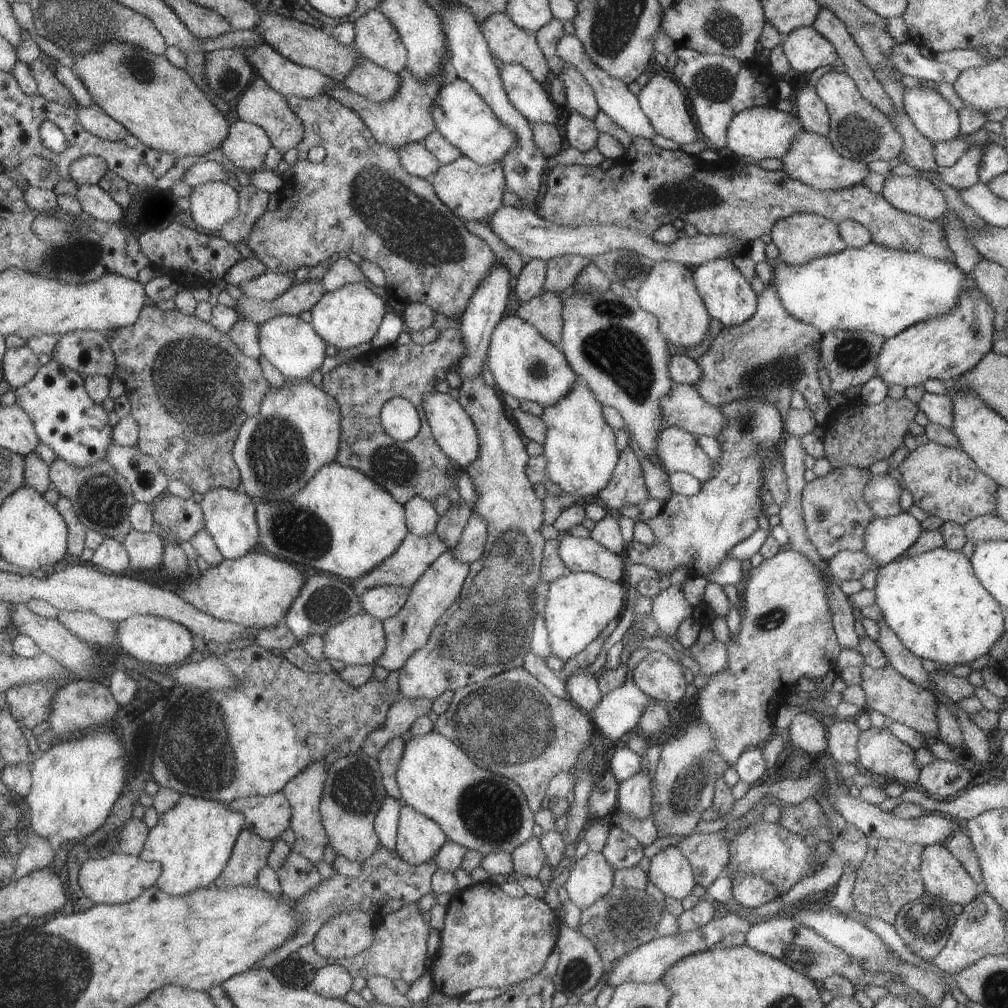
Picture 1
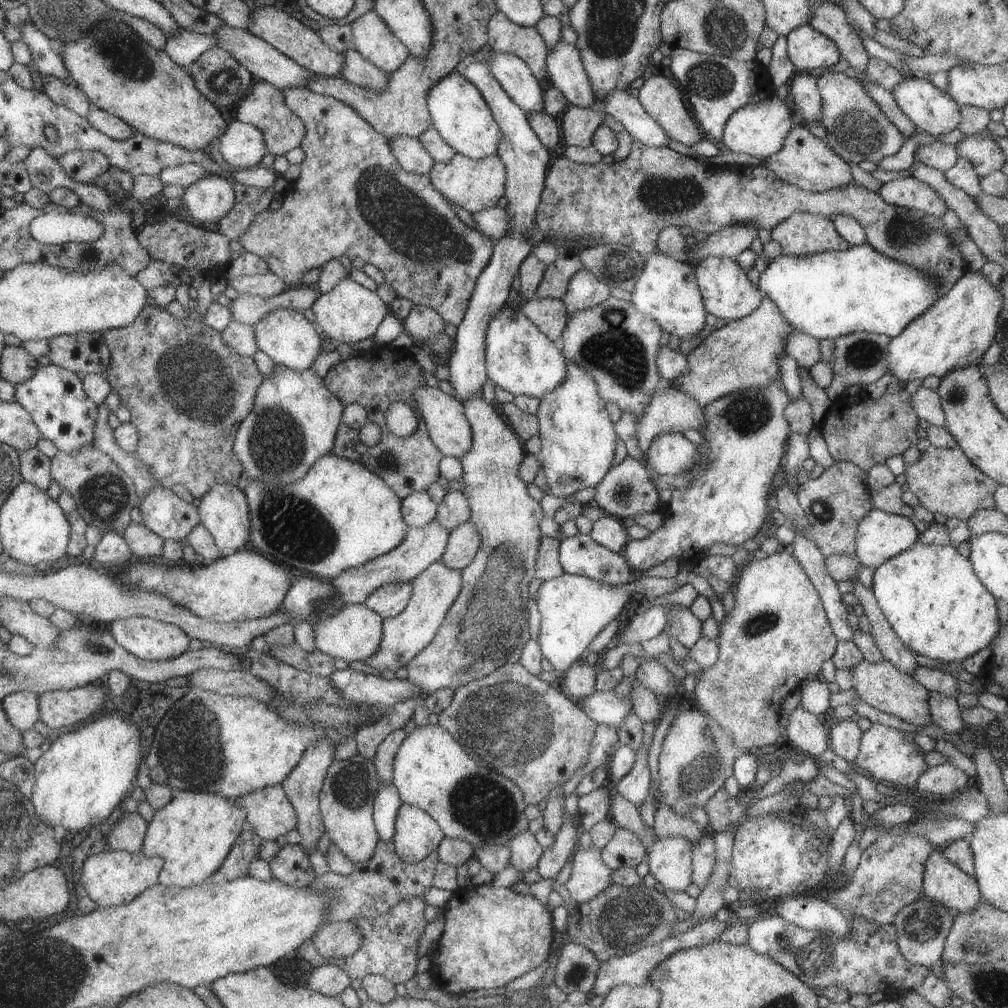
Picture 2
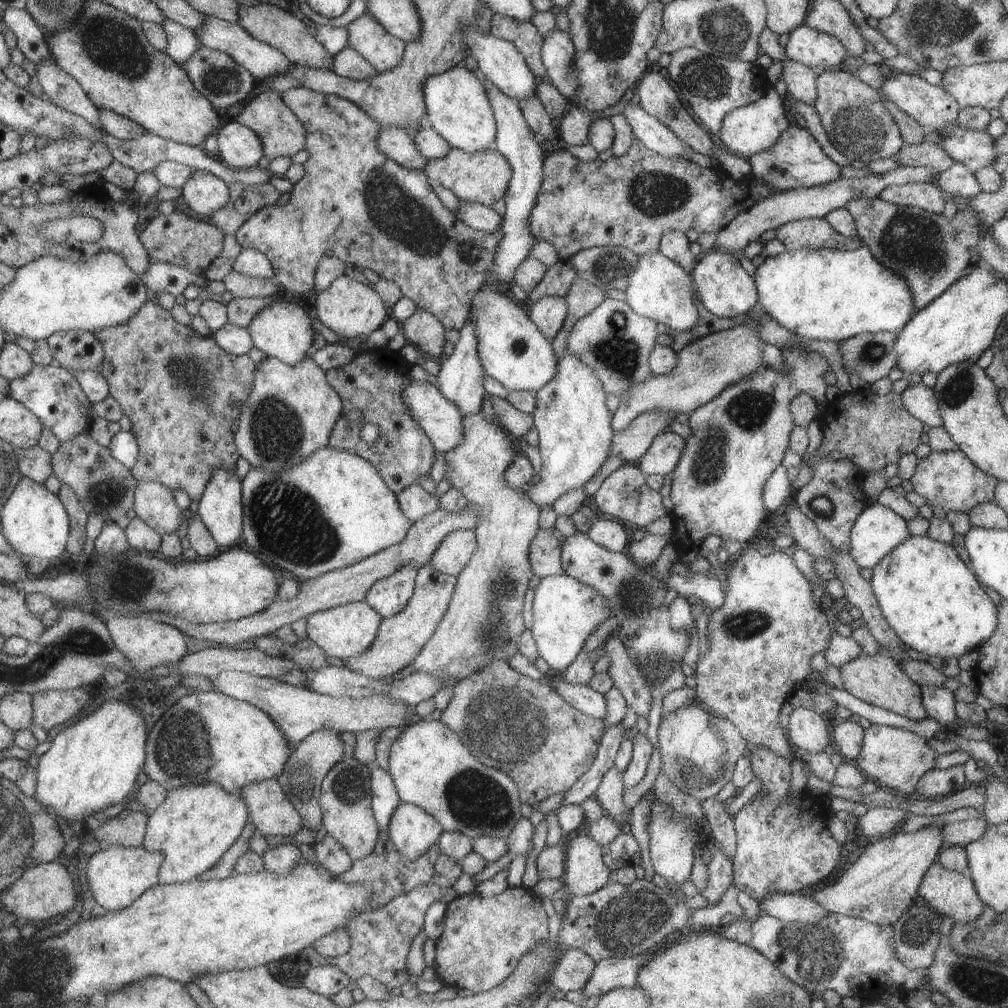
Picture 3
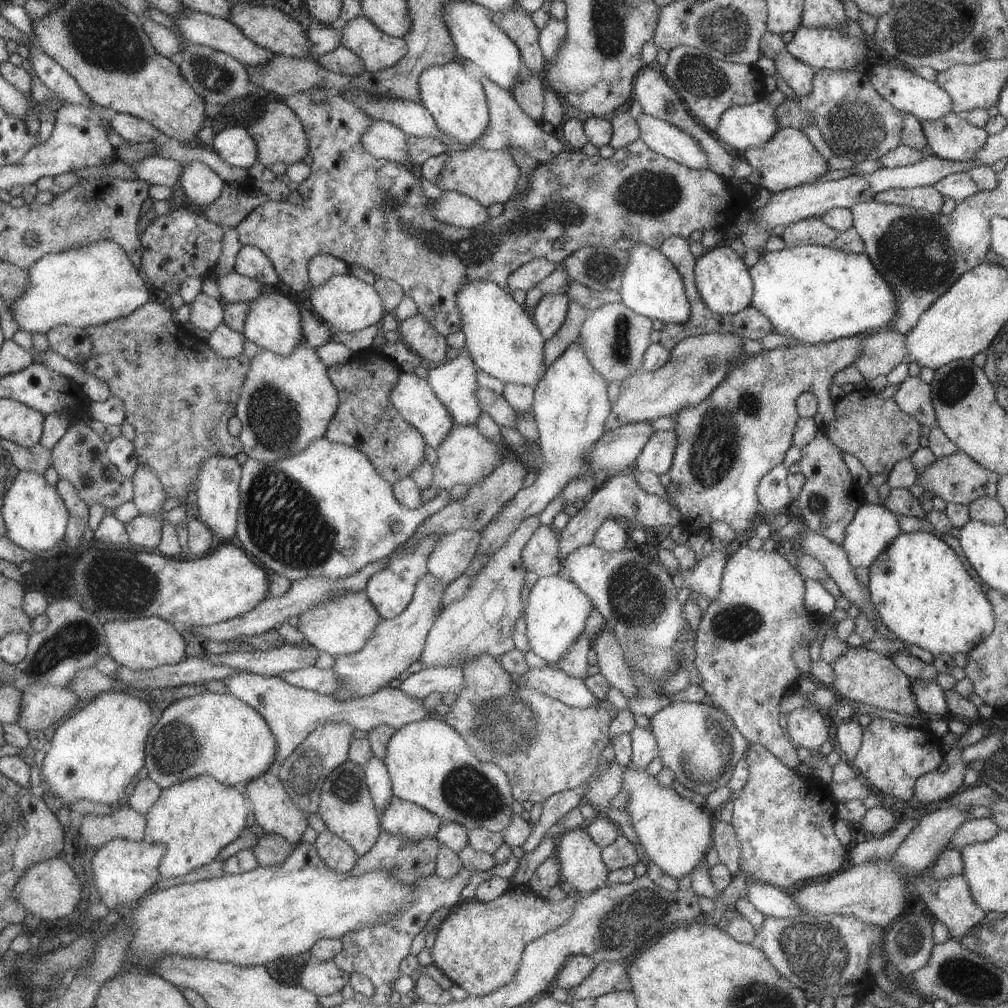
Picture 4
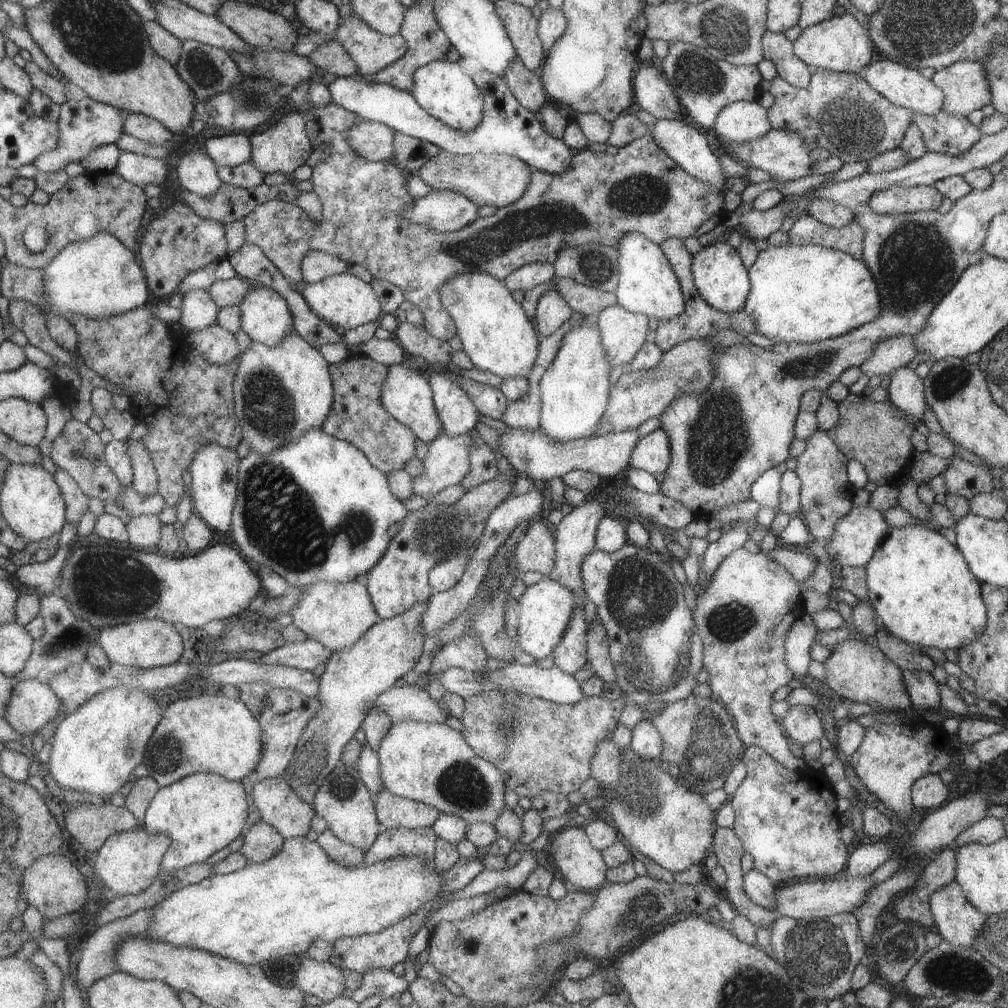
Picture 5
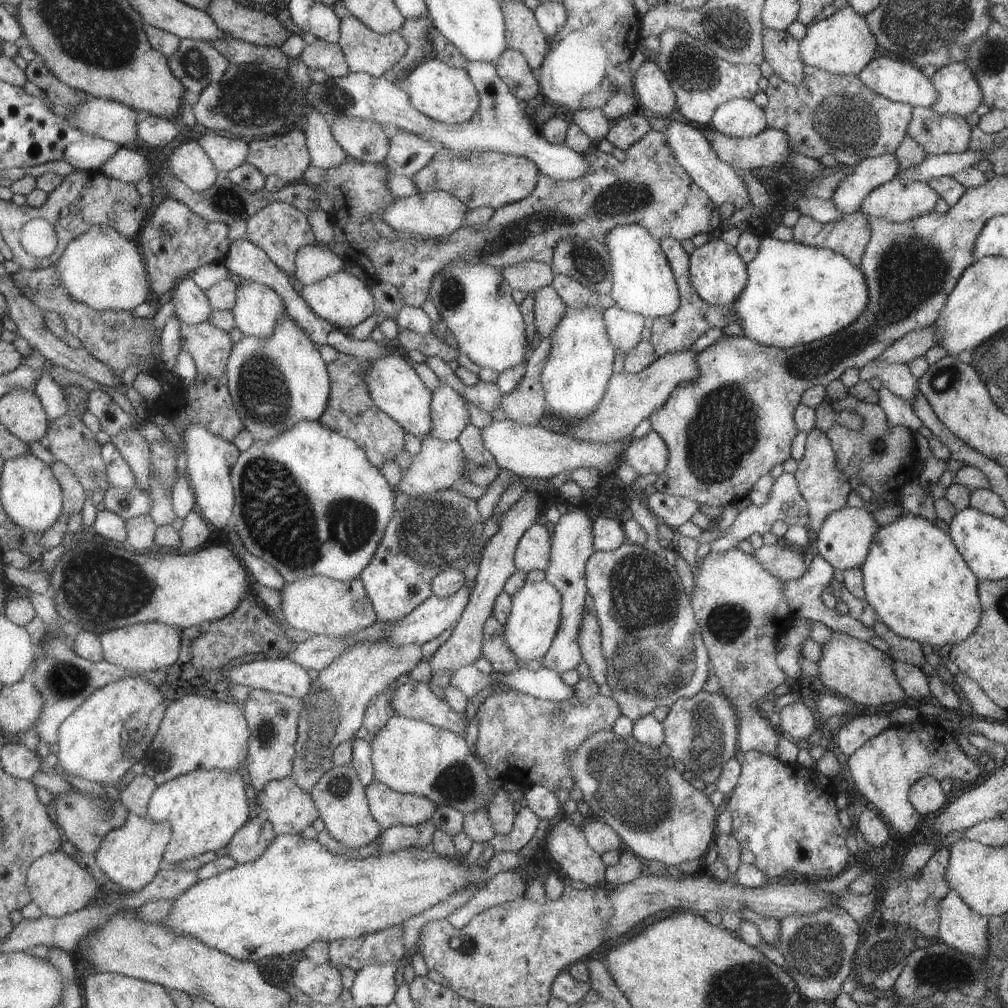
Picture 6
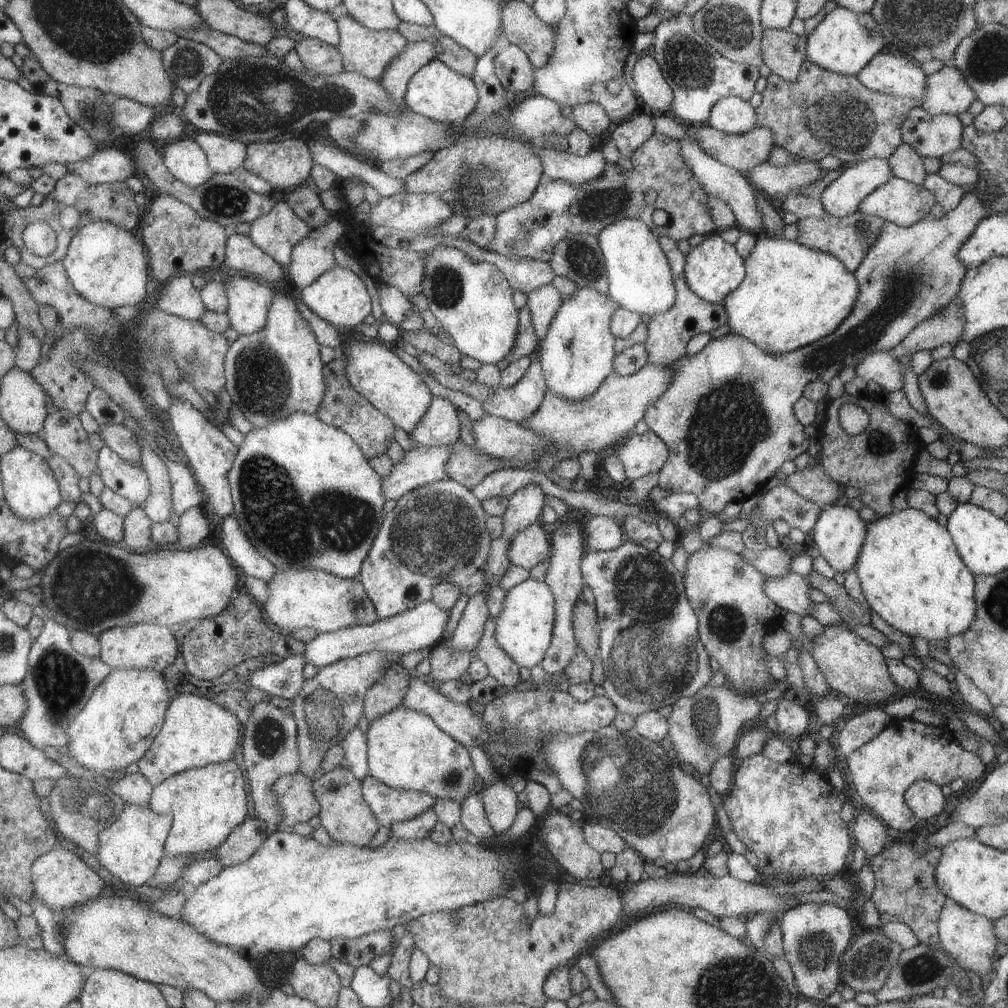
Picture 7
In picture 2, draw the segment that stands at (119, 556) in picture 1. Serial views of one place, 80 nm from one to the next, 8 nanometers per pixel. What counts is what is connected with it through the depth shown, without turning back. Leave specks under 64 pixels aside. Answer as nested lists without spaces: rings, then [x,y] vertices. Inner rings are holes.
[[[105,532],[101,536],[101,540],[94,547],[94,555],[91,563],[100,569],[115,568],[115,566],[125,566],[133,560],[133,556],[125,544],[122,536],[117,532]]]

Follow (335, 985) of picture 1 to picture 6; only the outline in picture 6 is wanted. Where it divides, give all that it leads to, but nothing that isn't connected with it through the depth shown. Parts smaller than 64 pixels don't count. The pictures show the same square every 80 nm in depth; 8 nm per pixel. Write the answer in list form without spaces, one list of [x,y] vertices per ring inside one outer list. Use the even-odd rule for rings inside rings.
[[[307,957],[295,964],[291,982],[297,990],[307,994],[311,1001],[322,1005],[332,1005],[342,990],[337,967],[329,963],[314,965]]]

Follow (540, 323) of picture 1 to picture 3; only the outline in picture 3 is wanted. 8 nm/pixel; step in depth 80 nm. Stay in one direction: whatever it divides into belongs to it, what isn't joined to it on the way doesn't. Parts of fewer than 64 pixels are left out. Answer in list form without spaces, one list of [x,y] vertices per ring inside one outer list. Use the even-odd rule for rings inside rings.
[[[545,296],[536,302],[525,302],[528,318],[551,341],[563,326],[567,317],[567,304],[563,297]]]

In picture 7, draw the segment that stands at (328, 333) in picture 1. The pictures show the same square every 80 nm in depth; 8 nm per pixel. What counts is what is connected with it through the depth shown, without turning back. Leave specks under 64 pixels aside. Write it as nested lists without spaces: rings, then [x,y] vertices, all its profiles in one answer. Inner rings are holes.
[[[337,264],[325,272],[320,272],[319,276],[311,281],[311,284],[301,289],[301,303],[312,310],[321,320],[342,332],[352,332],[353,326],[362,322],[363,318],[371,312],[371,298],[365,284],[357,274]]]

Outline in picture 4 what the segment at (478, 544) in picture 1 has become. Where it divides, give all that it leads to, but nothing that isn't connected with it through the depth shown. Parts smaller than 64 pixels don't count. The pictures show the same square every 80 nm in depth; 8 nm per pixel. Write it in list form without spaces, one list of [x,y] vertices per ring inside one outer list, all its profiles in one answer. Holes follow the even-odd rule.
[[[457,529],[445,534],[428,556],[427,573],[448,585],[470,565],[481,538],[480,531]]]

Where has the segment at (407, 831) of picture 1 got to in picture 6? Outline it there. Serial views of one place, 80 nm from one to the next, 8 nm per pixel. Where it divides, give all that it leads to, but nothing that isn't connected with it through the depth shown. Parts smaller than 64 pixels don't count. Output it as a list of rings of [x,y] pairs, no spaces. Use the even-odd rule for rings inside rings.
[[[371,781],[364,787],[369,812],[380,830],[395,825],[411,826],[430,818],[435,805],[423,795],[392,791],[379,781]]]

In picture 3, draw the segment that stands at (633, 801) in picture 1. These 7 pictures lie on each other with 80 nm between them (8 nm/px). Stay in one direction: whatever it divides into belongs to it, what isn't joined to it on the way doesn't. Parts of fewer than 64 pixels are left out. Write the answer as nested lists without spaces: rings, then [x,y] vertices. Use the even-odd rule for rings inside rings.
[[[637,732],[632,740],[630,762],[621,774],[623,790],[637,786],[644,778],[651,752],[653,752],[653,746],[651,746],[649,740],[643,734]]]

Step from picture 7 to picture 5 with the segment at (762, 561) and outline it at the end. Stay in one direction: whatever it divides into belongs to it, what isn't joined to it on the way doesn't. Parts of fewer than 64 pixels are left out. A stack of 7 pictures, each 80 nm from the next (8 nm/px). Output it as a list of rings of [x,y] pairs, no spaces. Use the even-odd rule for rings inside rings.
[[[781,544],[771,548],[765,554],[771,561],[782,566],[798,584],[813,572],[815,563],[817,563],[811,556],[799,553],[797,550],[792,550]]]

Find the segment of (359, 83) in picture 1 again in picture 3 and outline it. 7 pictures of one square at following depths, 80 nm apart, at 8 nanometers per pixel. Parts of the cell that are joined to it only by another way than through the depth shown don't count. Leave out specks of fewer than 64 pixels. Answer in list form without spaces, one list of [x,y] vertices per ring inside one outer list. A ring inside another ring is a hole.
[[[343,47],[331,57],[330,69],[337,74],[352,81],[360,81],[365,77],[373,76],[376,70],[351,47]]]

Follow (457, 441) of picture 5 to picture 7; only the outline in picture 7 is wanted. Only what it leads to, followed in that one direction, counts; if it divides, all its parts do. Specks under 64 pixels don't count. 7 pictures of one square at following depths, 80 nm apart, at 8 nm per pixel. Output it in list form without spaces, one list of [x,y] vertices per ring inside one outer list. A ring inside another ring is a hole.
[[[450,446],[415,447],[405,451],[402,460],[394,462],[390,471],[380,478],[383,498],[396,500],[419,485],[449,479],[444,471],[449,453]]]

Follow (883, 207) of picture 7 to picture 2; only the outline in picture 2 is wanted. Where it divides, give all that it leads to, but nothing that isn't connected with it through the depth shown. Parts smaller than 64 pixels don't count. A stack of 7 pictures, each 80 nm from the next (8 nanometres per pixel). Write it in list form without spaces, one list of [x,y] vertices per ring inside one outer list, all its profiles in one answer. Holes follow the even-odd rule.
[[[912,175],[882,184],[877,193],[886,204],[919,210],[927,216],[941,219],[946,212],[945,202],[927,184]]]

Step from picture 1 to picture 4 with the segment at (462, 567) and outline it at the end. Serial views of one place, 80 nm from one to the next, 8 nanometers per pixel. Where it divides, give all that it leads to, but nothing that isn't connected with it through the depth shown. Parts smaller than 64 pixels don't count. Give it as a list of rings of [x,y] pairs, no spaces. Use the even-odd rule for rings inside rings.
[[[426,573],[415,585],[411,602],[403,612],[392,619],[380,619],[366,643],[357,652],[352,652],[334,657],[331,670],[336,676],[337,688],[332,694],[336,701],[348,701],[357,697],[373,694],[380,688],[397,678],[403,670],[413,664],[420,657],[427,633],[441,611],[440,600],[447,585],[441,584],[441,580]]]

